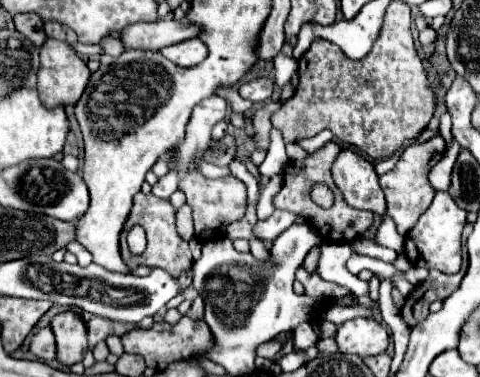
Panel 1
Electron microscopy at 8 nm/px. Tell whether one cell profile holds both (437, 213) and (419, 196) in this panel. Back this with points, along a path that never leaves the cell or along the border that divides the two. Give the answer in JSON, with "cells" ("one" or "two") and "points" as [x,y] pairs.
{"cells":"two","points":[[404,236],[410,232],[416,225],[416,222],[418,222],[419,217],[430,207],[436,191]]}

